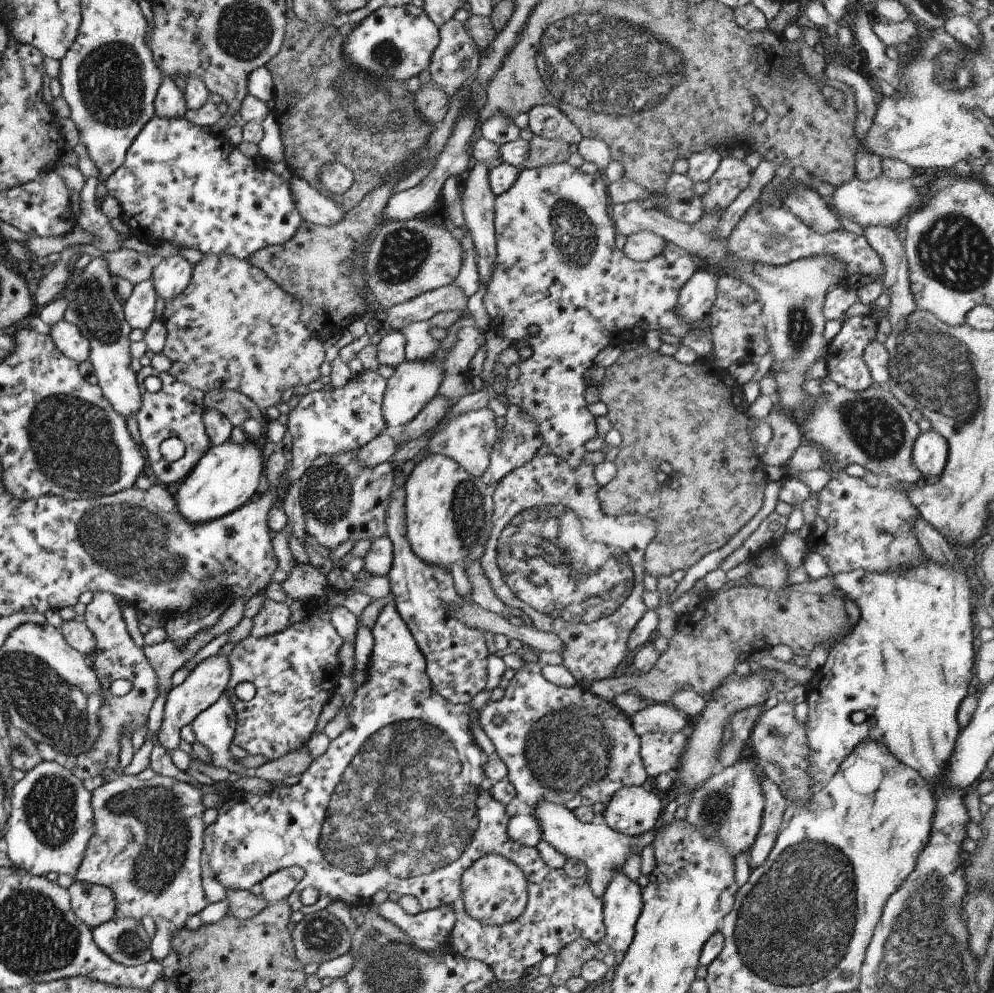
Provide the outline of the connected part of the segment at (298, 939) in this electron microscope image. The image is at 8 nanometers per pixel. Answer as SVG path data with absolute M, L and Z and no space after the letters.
M326 909L304 914L301 920L294 924L291 935L295 956L303 966L311 962L320 965L350 950L350 932L335 913L332 914Z

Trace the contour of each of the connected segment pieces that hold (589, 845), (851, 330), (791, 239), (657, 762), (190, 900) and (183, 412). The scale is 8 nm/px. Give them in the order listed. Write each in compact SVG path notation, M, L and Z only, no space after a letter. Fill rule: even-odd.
M541 801L533 808L533 819L537 821L540 830L540 840L550 844L566 859L580 860L585 863L589 873L588 887L597 898L602 898L606 884L612 874L625 862L625 857L631 850L637 850L648 845L653 840L655 830L644 832L642 835L627 836L612 831L601 820L581 822L568 808L560 804Z
M870 314L855 315L848 318L841 325L840 331L826 344L825 365L826 376L835 384L847 388L850 391L862 391L871 383L871 377L862 354L864 348L874 340L875 326L878 319Z
M758 203L749 207L737 221L728 236L726 251L735 255L742 263L763 263L782 265L795 259L807 259L810 256L829 255L839 259L844 265L844 278L851 274L880 275L883 272L879 255L869 246L864 236L857 236L851 231L839 229L830 233L818 233L794 217L785 207L761 207Z
M653 732L639 736L639 752L646 776L655 778L658 774L673 771L685 739L685 732Z
M123 774L113 780L107 780L90 793L94 832L88 840L73 879L110 888L116 900L114 916L117 918L129 917L140 922L142 916L149 916L154 922L150 954L155 961L160 962L170 952L172 934L176 934L176 930L184 926L189 916L209 904L201 889L199 876L202 834L206 827L200 819L205 809L201 805L201 796L205 793L189 783L171 777L154 775L142 781L135 775Z
M149 365L141 367L136 372L136 381L141 393L142 403L141 408L135 415L135 420L140 434L141 449L146 459L147 470L153 474L157 482L163 482L163 484L180 483L189 474L194 464L197 464L197 461L211 447L201 418L205 407L202 401L204 393L175 380L168 372L157 373ZM147 376L159 378L161 387L157 392L149 393L143 387L143 380ZM171 436L175 436L183 442L184 454L178 461L169 463L161 457L159 444L161 444L162 440Z

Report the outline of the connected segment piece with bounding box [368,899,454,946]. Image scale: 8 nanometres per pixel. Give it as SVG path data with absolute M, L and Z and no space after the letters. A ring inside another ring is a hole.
M387 899L376 905L368 904L368 909L383 920L392 922L409 940L428 938L446 946L449 931L454 925L454 910L450 904L440 904L437 908L407 915L398 903Z

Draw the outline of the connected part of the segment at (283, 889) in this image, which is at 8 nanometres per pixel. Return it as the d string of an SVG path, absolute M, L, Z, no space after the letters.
M287 867L266 876L261 882L261 898L269 904L287 900L295 885L303 878L304 870L301 867Z

